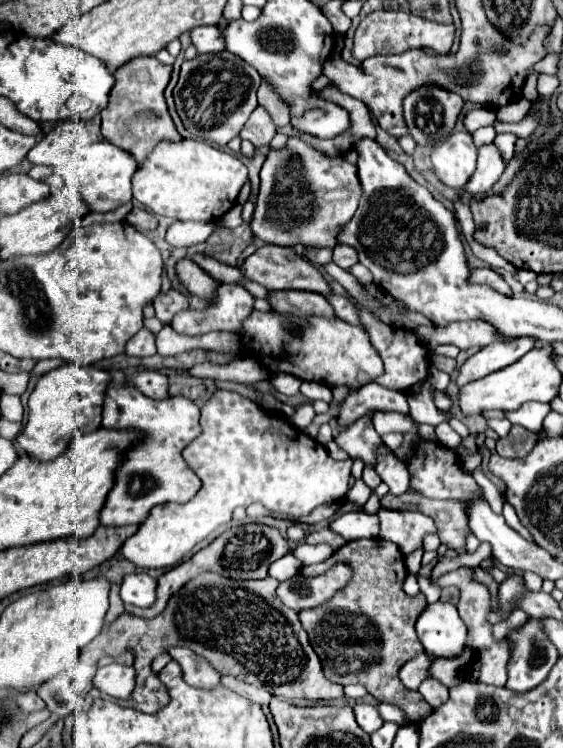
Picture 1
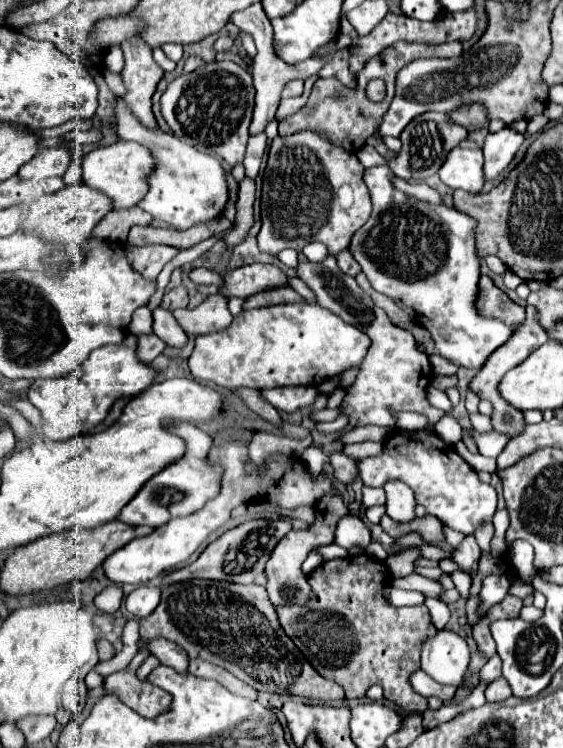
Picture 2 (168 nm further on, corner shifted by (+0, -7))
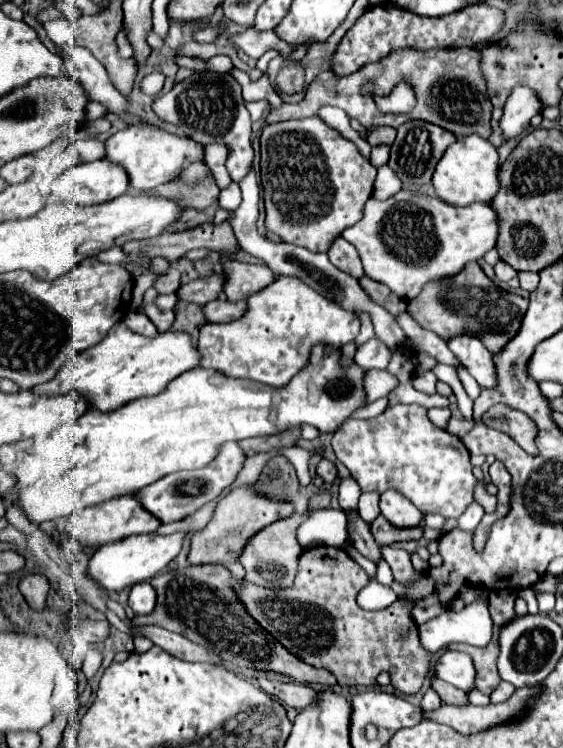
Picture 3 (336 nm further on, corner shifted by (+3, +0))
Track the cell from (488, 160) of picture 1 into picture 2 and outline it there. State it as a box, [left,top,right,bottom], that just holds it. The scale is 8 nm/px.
[483,127,525,179]

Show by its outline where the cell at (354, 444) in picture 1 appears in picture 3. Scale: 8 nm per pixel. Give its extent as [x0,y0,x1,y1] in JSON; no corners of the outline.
[316,458,338,484]

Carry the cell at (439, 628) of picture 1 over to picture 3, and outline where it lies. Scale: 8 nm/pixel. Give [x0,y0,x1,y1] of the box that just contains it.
[434,650,476,690]

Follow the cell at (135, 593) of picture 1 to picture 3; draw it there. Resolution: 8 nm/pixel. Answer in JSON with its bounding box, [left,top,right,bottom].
[128,582,156,614]

